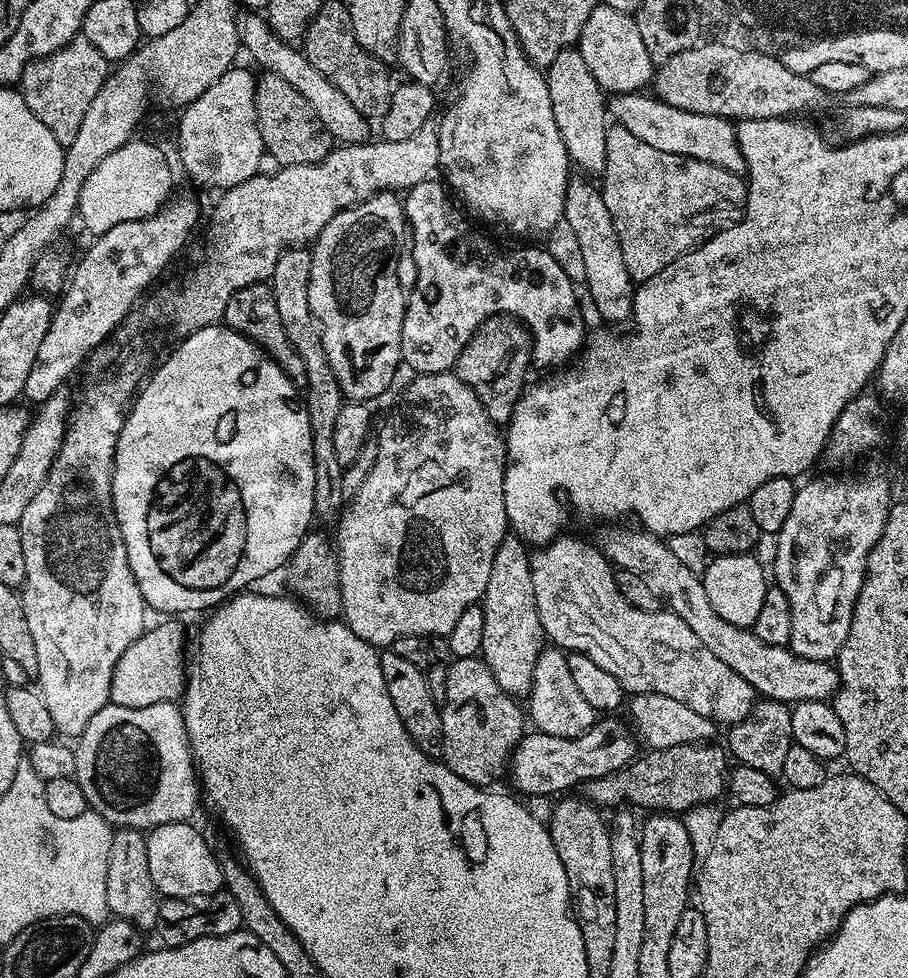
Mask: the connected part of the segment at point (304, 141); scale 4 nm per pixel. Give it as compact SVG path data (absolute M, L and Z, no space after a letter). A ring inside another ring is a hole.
M265 71L256 82L256 121L265 153L277 160L277 165L289 168L303 164L318 164L332 153L334 137L314 114L314 106L286 78L277 72Z

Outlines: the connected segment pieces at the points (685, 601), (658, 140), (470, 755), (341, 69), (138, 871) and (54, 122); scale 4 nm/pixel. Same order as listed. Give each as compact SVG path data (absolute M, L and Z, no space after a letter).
M624 528L621 532L614 533L605 544L602 544L604 555L617 569L630 574L638 574L638 578L642 578L642 582L646 582L646 586L650 586L650 590L654 590L654 594L658 594L658 598L666 605L667 611L678 614L678 618L682 618L682 622L686 622L686 626L690 626L690 630L694 630L694 634L698 634L698 642L702 642L702 646L706 646L706 650L710 650L710 654L714 654L714 658L718 658L726 666L730 666L733 672L741 675L756 694L769 700L781 702L827 701L835 695L840 684L840 676L837 675L835 667L829 661L803 660L800 656L795 656L787 647L766 644L753 636L749 629L735 628L722 618L718 618L714 606L710 606L710 598L706 598L706 590L701 577L682 567L674 558L674 554L670 554L667 543L661 537L644 530L639 531L635 532L632 528Z
M617 92L607 101L606 111L619 127L630 130L634 138L642 138L646 146L654 146L654 150L666 150L666 154L682 154L695 160L701 160L707 164L713 164L719 168L725 168L737 174L745 171L744 159L740 153L740 147L736 141L736 129L731 119L707 116L706 114L694 114L683 112L669 104L663 104L653 95L644 96L640 92Z
M461 656L447 665L444 678L444 694L440 710L440 742L443 763L454 774L477 786L492 786L495 780L505 779L512 749L526 731L526 712L496 680L495 674L476 656Z
M325 3L304 34L302 51L331 84L338 86L338 90L342 90L342 94L350 98L350 106L354 106L354 110L367 116L369 121L383 121L386 110L390 110L394 91L394 83L388 77L389 65L374 58L358 42L350 14L344 9L343 3Z
M120 828L113 831L110 858L106 866L106 902L113 917L128 920L141 930L157 927L160 918L160 900L150 878L148 838L141 829Z
M77 38L66 46L62 46L54 54L43 56L41 60L33 60L24 68L20 76L18 91L23 96L26 106L54 134L61 146L67 146L78 138L78 129L82 127L82 118L86 118L86 110L90 110L90 102L98 98L98 90L108 81L110 61L90 42Z

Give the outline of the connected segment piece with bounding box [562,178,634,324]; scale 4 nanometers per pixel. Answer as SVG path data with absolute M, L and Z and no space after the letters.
M569 179L564 195L563 219L570 222L570 230L574 230L574 239L578 241L578 250L582 250L582 262L586 266L586 278L583 287L588 288L588 296L594 307L600 311L604 320L612 324L620 324L632 315L632 295L634 282L622 262L622 248L618 246L614 224L610 218L610 210L606 210L603 191L596 188L591 179Z

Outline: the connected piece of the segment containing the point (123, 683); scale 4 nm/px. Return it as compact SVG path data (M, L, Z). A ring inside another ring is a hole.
M168 618L165 624L157 628L149 627L128 647L126 654L118 662L114 670L114 678L110 686L112 695L111 703L127 708L141 708L142 706L154 706L155 704L166 704L176 702L183 697L186 687L186 672L184 676L184 632L175 624L175 619Z

